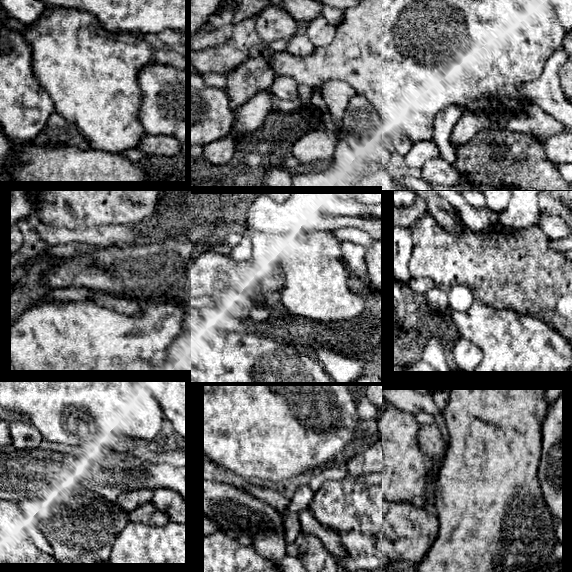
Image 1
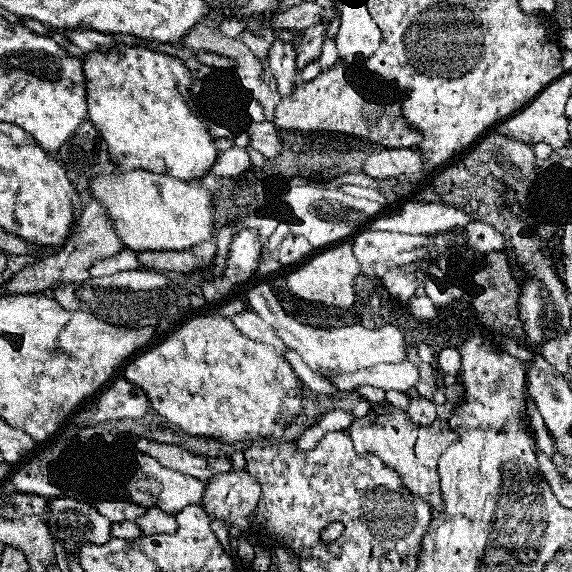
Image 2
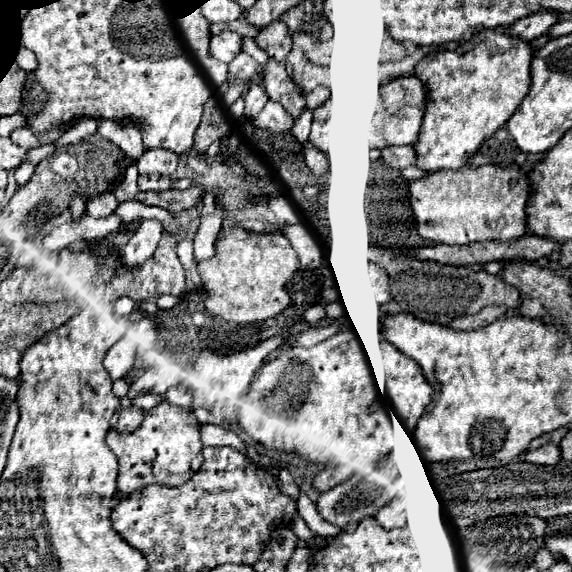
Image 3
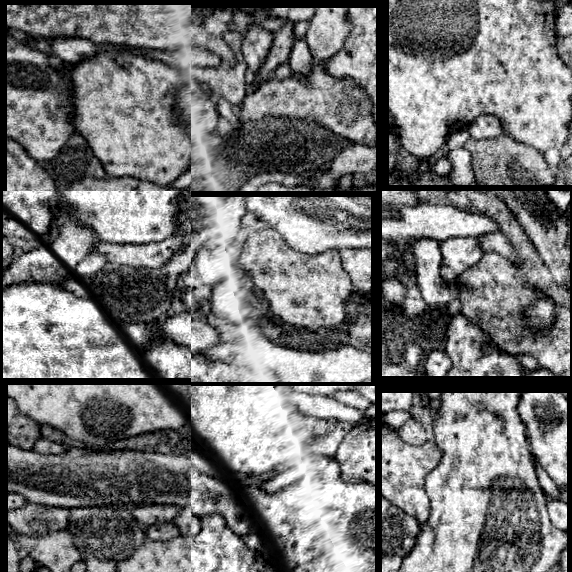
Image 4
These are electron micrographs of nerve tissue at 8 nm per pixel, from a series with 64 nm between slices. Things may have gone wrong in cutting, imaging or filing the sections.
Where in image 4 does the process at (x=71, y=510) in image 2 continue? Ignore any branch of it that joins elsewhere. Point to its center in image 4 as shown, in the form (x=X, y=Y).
(x=107, y=536)

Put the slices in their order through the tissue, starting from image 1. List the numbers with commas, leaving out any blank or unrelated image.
1, 3, 4, 2

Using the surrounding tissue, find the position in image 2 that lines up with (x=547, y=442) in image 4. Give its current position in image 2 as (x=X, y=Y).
(x=558, y=426)

